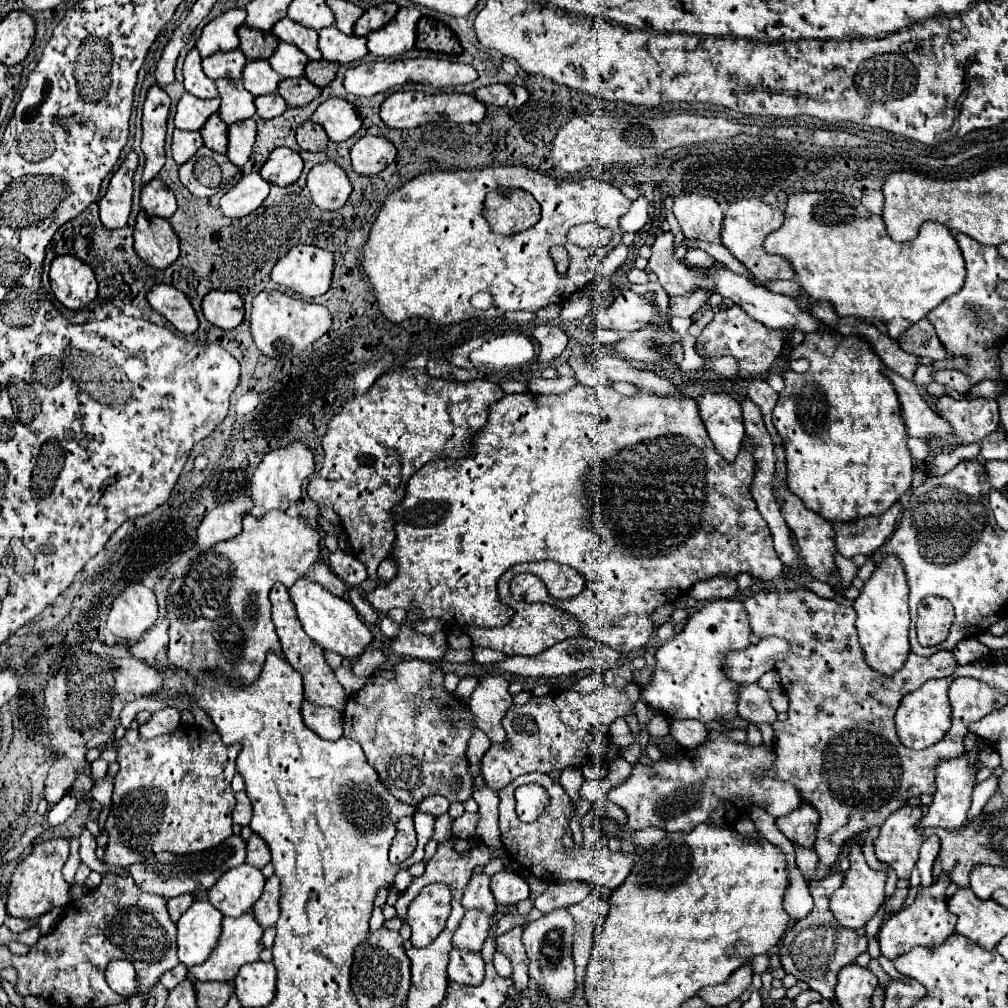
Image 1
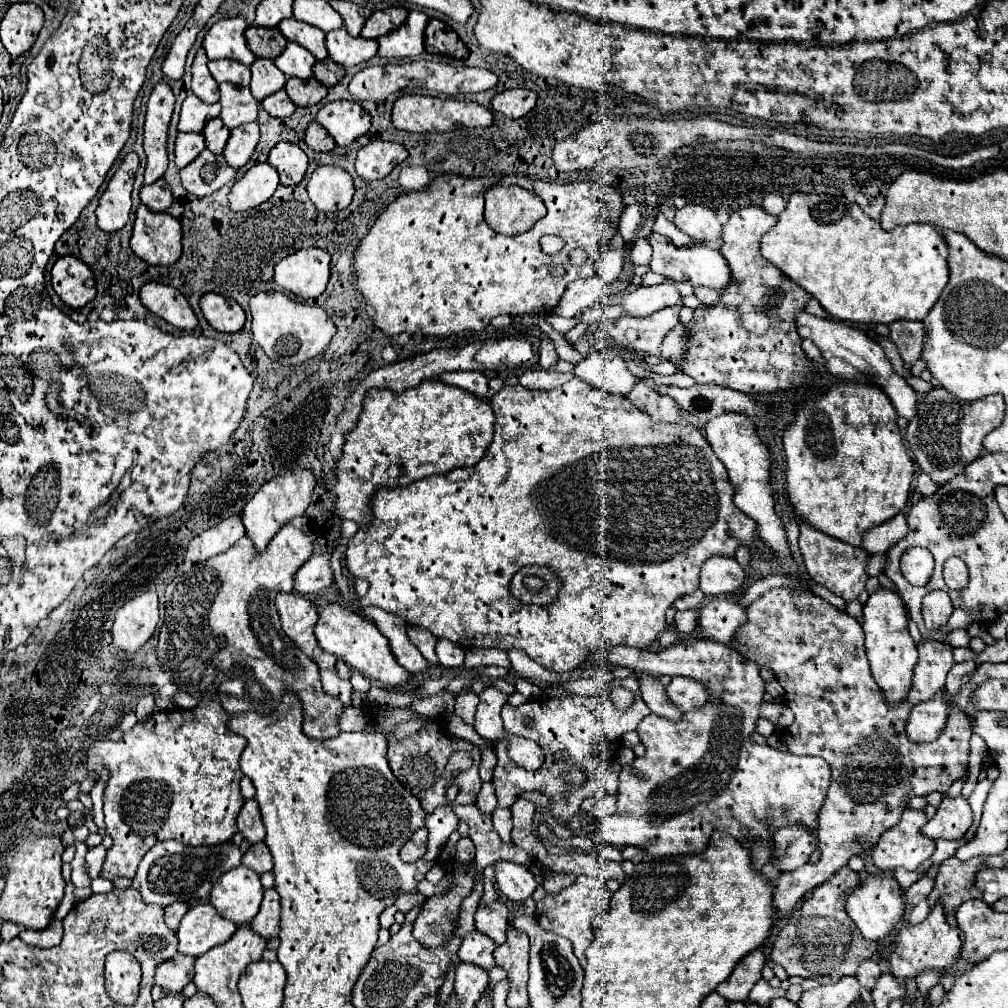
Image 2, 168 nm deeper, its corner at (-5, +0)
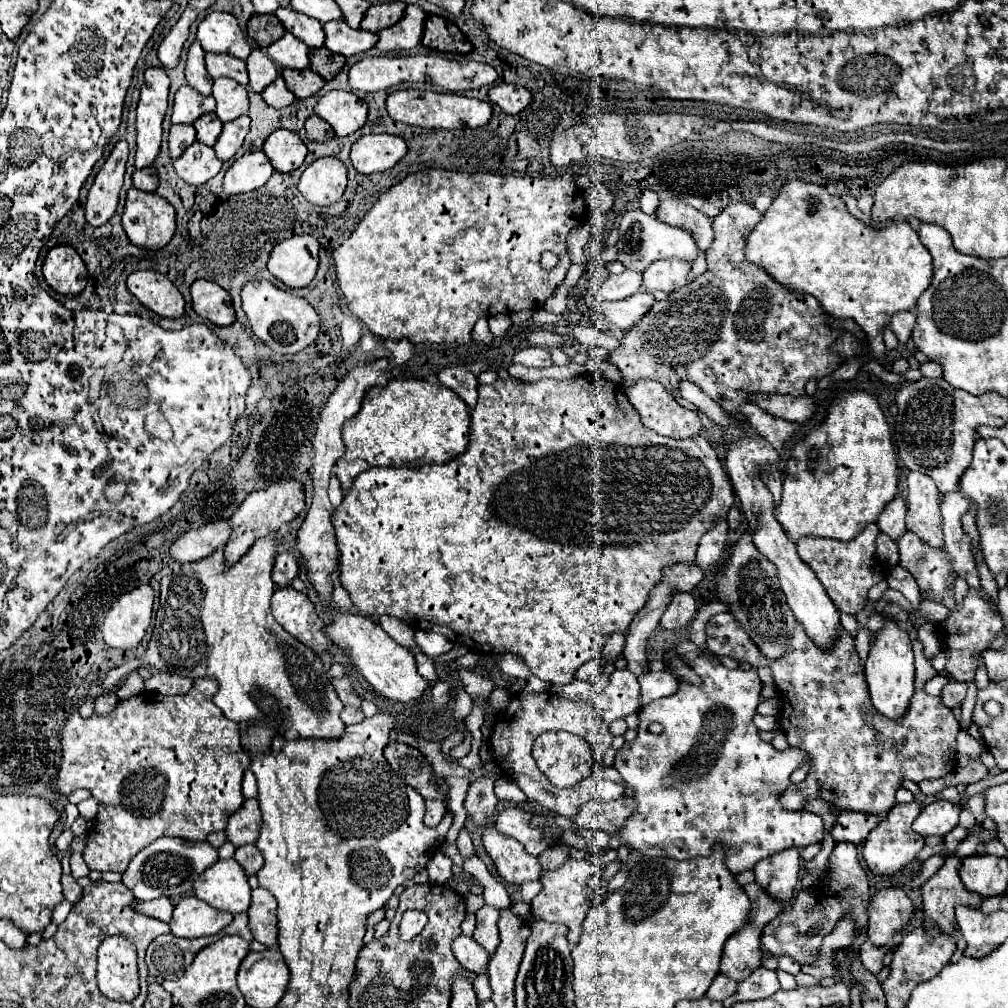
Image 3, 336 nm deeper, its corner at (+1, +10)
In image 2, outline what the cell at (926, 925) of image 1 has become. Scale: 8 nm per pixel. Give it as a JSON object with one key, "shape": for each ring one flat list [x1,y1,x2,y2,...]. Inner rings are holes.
{"shape":[[934,906,934,910,928,914,928,918,922,924,918,924,918,926,906,924,894,936,894,942,898,942,898,950,894,950,894,958,890,958,890,972,902,986,906,984,906,978,916,978,922,970,940,970,942,972,942,970,952,968,958,962,960,950,964,946,962,932,958,928,948,926,942,906]]}

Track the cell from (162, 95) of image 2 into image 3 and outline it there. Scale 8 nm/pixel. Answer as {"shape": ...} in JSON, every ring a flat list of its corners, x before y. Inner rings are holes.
{"shape":[[148,68,144,72,136,122,136,168,150,166,160,152,162,120,168,106,168,88,170,80,162,68]]}

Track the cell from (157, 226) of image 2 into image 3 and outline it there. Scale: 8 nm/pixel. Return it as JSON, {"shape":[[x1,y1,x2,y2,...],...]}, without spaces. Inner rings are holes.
{"shape":[[130,188,122,226,134,246,160,250,176,232,176,212,162,196]]}

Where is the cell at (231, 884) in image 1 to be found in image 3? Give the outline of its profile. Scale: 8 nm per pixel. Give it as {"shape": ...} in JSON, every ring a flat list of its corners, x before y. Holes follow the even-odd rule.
{"shape":[[234,858,214,862,194,886,194,894,200,900,230,914,250,908,250,892,248,876]]}

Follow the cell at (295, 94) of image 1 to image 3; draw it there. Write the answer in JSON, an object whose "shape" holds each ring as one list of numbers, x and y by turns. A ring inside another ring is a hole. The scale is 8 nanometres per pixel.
{"shape":[[286,68,286,70,282,70,282,78,284,78,288,90,292,90,296,98,308,98,324,86,324,78,310,68,304,68,304,70]]}

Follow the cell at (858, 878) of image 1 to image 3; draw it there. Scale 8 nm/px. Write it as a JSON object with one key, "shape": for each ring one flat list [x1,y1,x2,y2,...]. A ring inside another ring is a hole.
{"shape":[[882,888,868,902,868,938,876,946,890,942,890,936,914,916,914,904,902,888]]}

